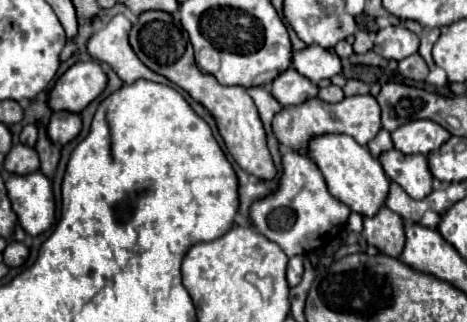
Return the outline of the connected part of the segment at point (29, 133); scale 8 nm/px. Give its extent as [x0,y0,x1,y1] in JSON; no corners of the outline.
[20,124,38,146]

